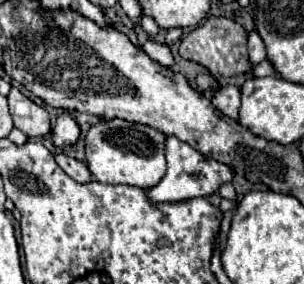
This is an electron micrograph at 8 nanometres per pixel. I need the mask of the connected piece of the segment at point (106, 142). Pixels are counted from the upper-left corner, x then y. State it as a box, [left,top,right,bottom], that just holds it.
[86,119,166,189]

